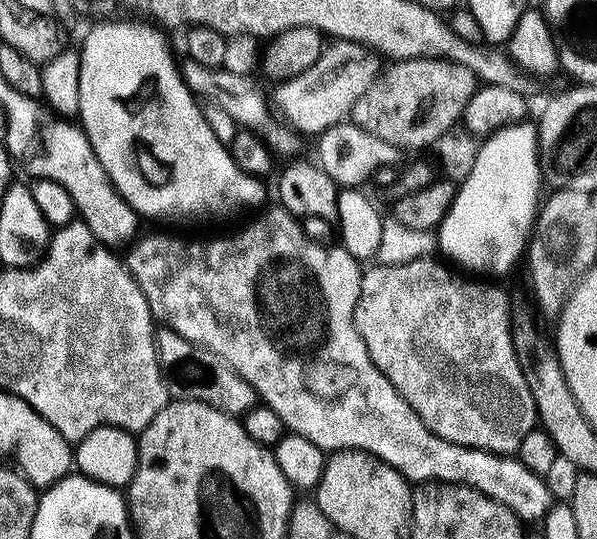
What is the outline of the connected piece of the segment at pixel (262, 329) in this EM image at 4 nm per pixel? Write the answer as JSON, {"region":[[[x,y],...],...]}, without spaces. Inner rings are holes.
{"region":[[[280,207],[268,209],[261,211],[266,211],[266,213],[258,212],[256,214],[258,217],[250,225],[245,225],[242,229],[227,234],[226,237],[213,237],[210,241],[187,241],[184,236],[179,235],[175,241],[157,241],[157,245],[141,245],[141,249],[149,249],[149,253],[145,253],[145,257],[141,257],[141,249],[137,249],[137,253],[133,253],[133,268],[129,272],[139,283],[143,295],[149,301],[154,318],[160,324],[162,321],[163,324],[170,325],[178,333],[178,338],[181,341],[193,341],[201,348],[210,349],[215,355],[222,357],[244,381],[251,383],[251,387],[255,387],[258,398],[264,404],[270,405],[275,411],[275,415],[279,415],[279,419],[283,419],[288,432],[298,433],[301,437],[311,439],[311,443],[315,443],[326,451],[338,449],[367,451],[371,455],[383,459],[391,467],[395,467],[395,471],[402,473],[406,481],[410,483],[446,481],[456,485],[470,485],[472,489],[477,489],[483,495],[495,499],[495,503],[503,503],[503,507],[510,509],[516,517],[521,518],[522,522],[540,522],[541,518],[545,516],[545,512],[553,506],[555,500],[555,494],[549,490],[548,484],[550,482],[546,478],[527,471],[527,467],[523,467],[523,463],[517,460],[516,456],[488,453],[482,449],[463,447],[459,443],[439,439],[439,435],[432,433],[423,423],[423,419],[419,419],[419,415],[415,415],[415,411],[411,411],[409,404],[399,395],[399,391],[395,391],[395,387],[386,379],[383,371],[379,371],[379,367],[375,367],[371,355],[367,355],[367,347],[355,327],[355,319],[353,318],[355,303],[359,299],[359,291],[361,290],[361,274],[363,272],[359,262],[340,244],[334,243],[334,245],[325,246],[320,245],[317,241],[312,241],[305,234],[304,227],[301,226],[304,224],[287,210]],[[173,253],[197,253],[197,257],[181,257],[181,265],[177,265],[177,257],[173,257]]]}

